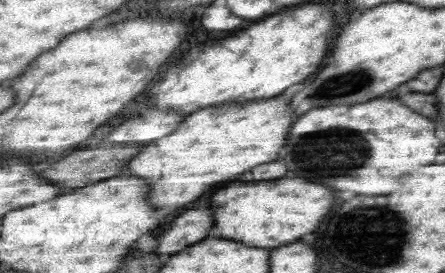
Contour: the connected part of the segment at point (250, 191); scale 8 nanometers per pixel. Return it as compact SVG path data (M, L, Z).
M302 177L242 183L236 181L224 189L216 189L210 195L208 207L216 209L216 231L218 237L240 241L244 245L256 245L262 249L272 249L278 245L292 243L304 233L312 233L322 217L332 207L332 191L326 185L312 183Z

